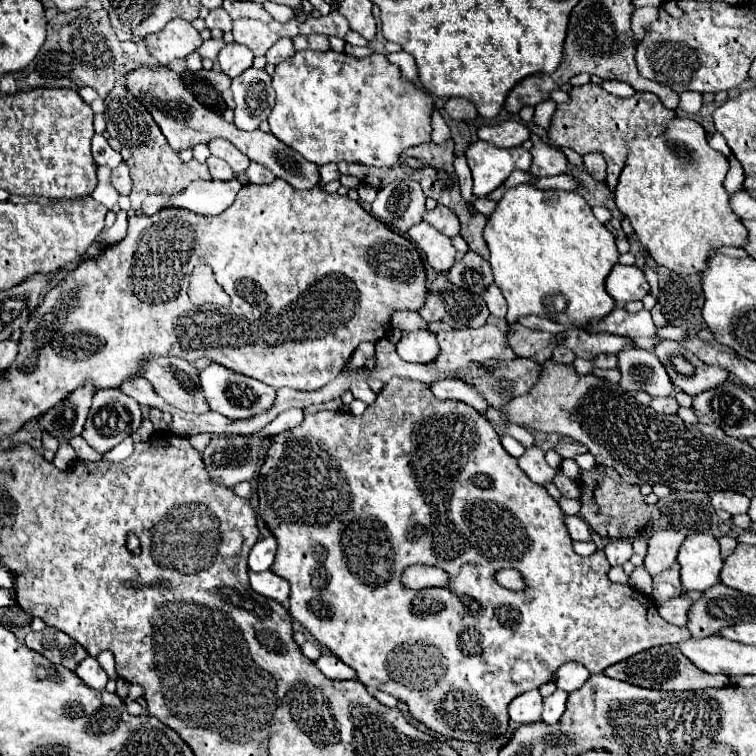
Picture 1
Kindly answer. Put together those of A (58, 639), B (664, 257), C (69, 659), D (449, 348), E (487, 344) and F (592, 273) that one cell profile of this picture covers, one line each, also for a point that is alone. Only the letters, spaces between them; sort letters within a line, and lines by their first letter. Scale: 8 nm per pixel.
A C
B
D E
F

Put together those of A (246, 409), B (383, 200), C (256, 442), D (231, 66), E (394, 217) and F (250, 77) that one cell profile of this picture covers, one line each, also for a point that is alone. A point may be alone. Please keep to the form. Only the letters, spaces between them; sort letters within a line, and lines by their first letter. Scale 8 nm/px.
A
B E
C
D
F

